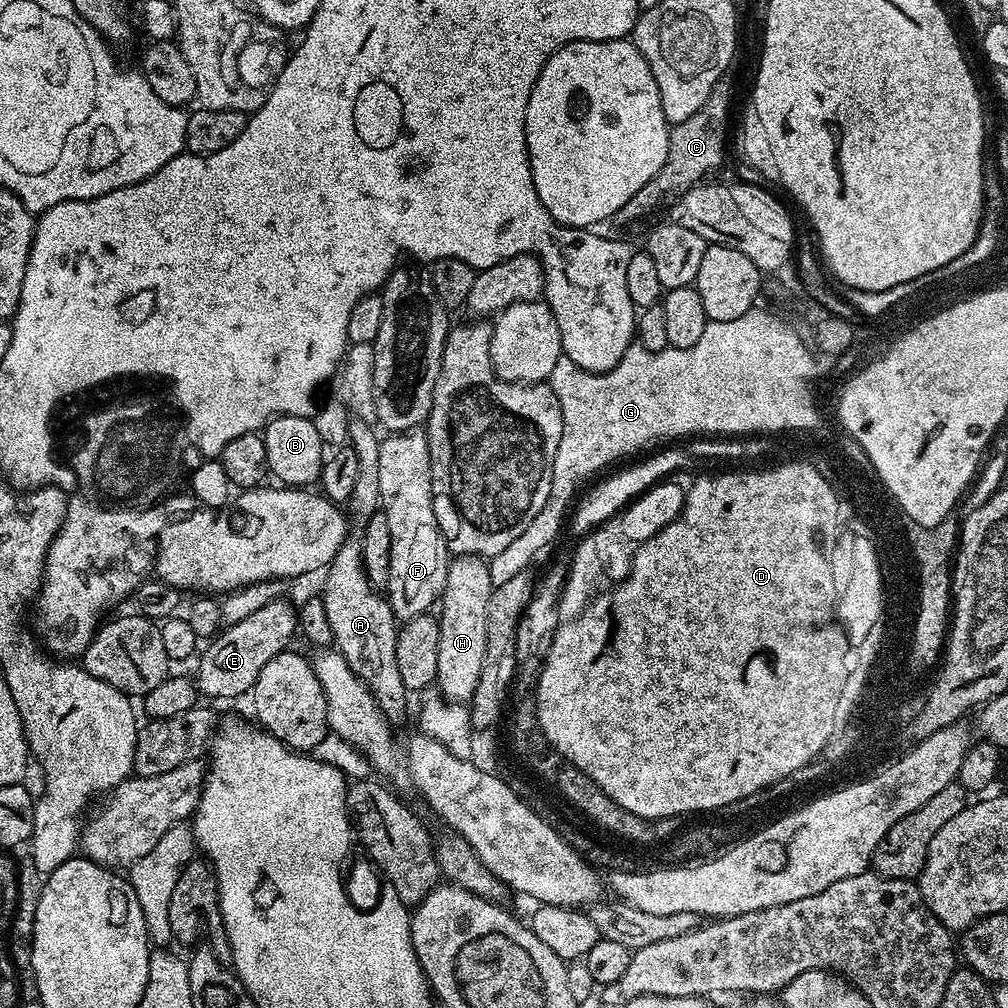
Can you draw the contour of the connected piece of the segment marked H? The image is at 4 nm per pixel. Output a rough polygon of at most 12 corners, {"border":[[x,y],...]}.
{"border":[[483,556],[449,563],[438,601],[446,700],[471,701],[494,585]]}

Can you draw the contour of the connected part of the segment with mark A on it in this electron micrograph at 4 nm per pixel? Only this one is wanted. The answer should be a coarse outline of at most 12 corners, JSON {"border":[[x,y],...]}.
{"border":[[360,540],[328,563],[332,644],[389,721],[410,693],[398,621],[368,581]]}

